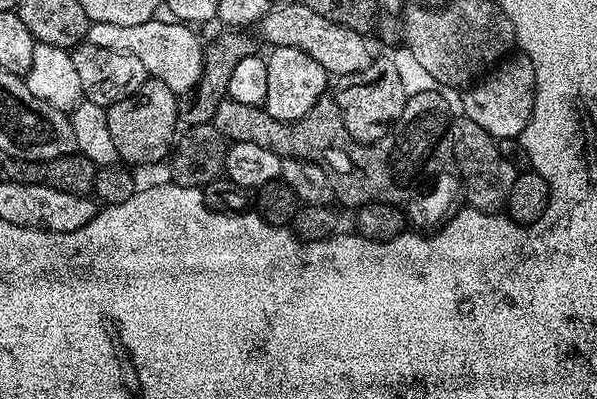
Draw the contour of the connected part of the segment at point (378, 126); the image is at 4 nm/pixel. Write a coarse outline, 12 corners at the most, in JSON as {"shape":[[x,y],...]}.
{"shape":[[392,57],[342,74],[331,97],[358,138],[387,132],[406,92]]}

